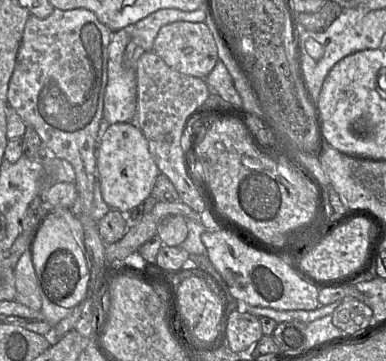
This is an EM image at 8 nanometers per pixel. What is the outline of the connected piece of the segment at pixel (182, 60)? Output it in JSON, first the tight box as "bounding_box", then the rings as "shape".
{"bounding_box":[153,21,219,78],"shape":[[[177,21],[162,26],[153,51],[173,70],[197,78],[206,78],[219,60],[214,38],[204,22]]]}

